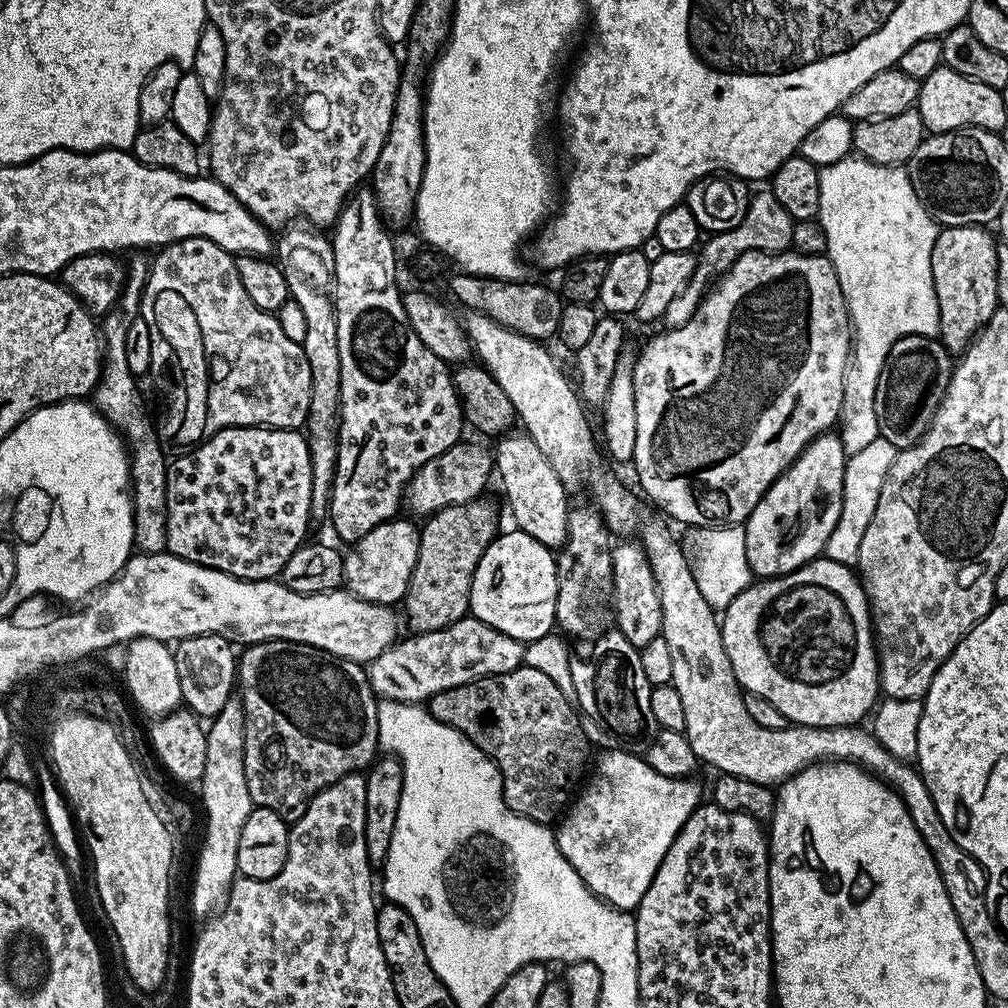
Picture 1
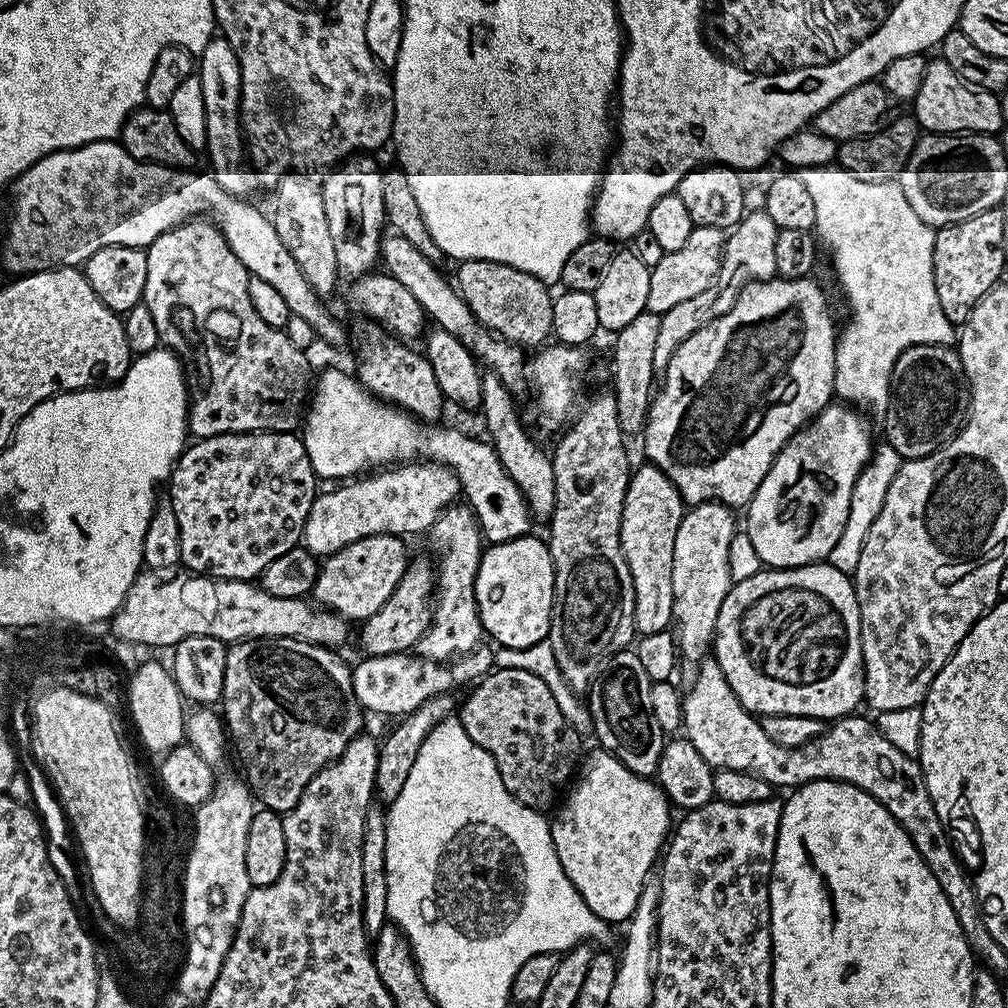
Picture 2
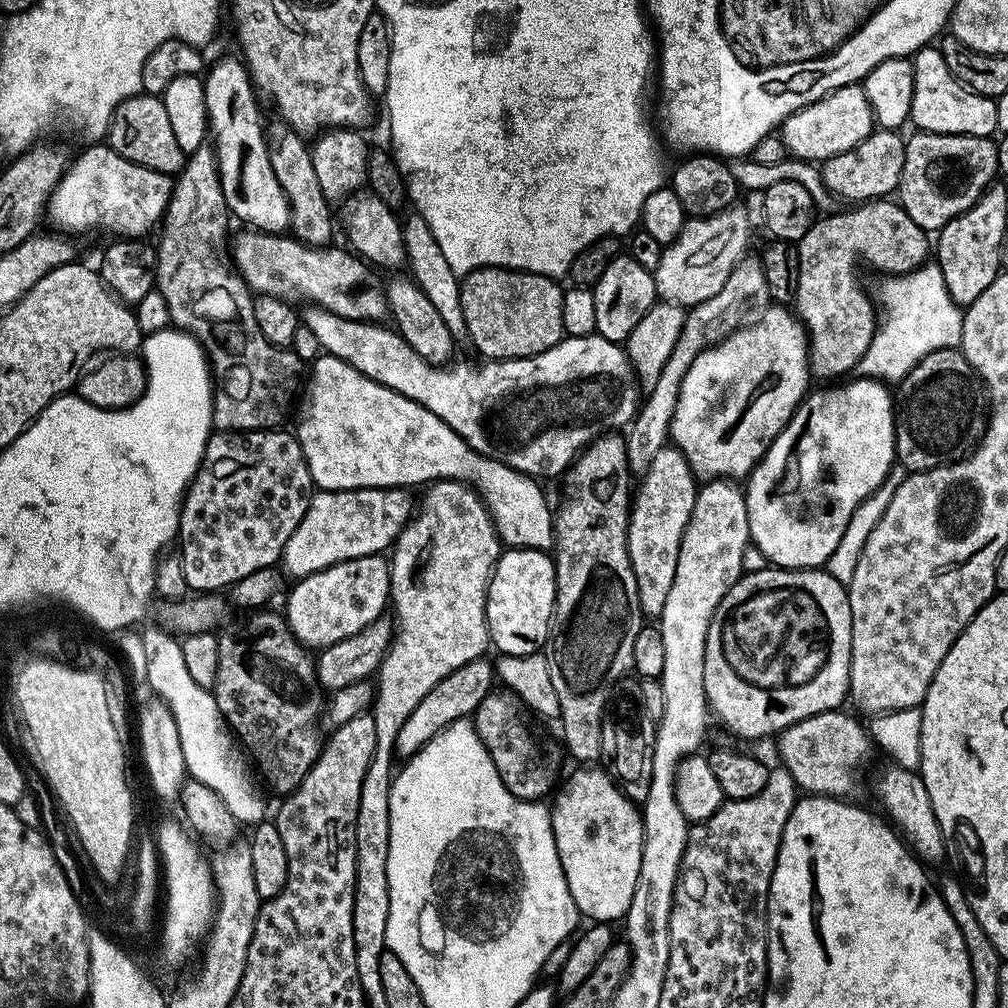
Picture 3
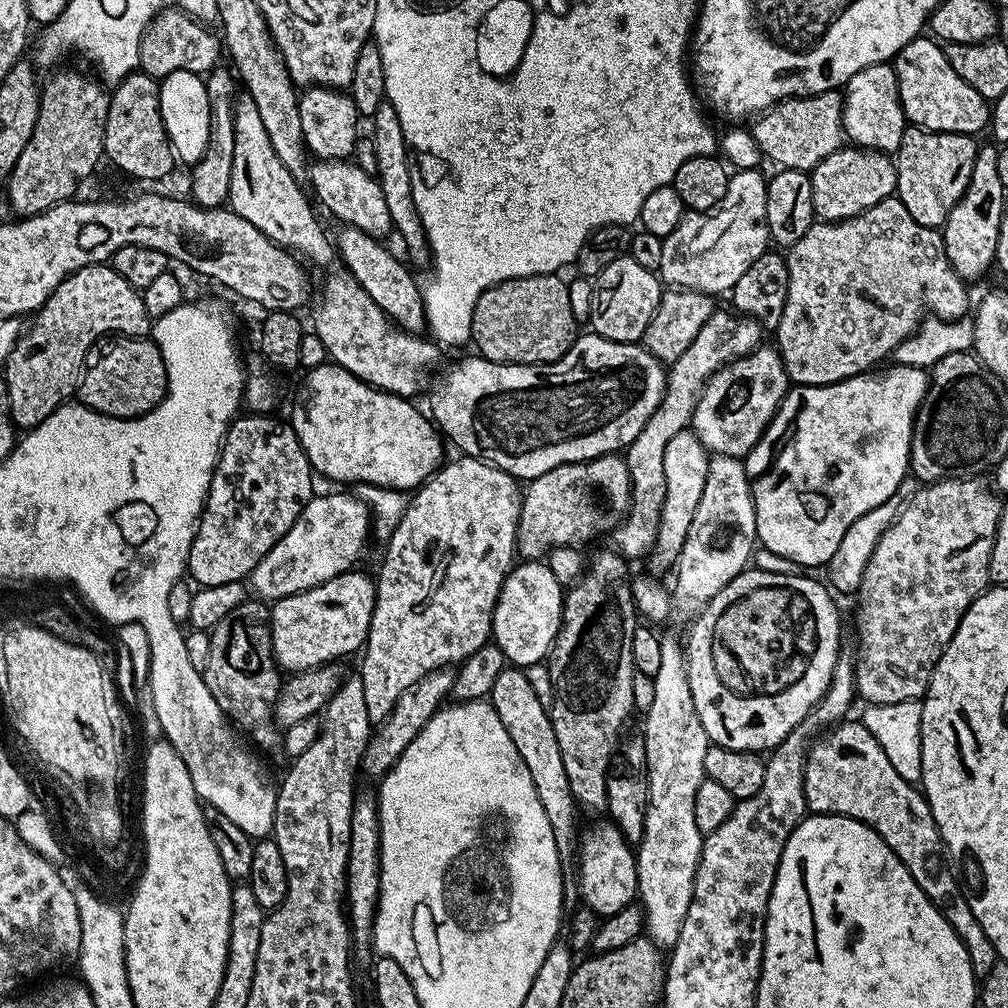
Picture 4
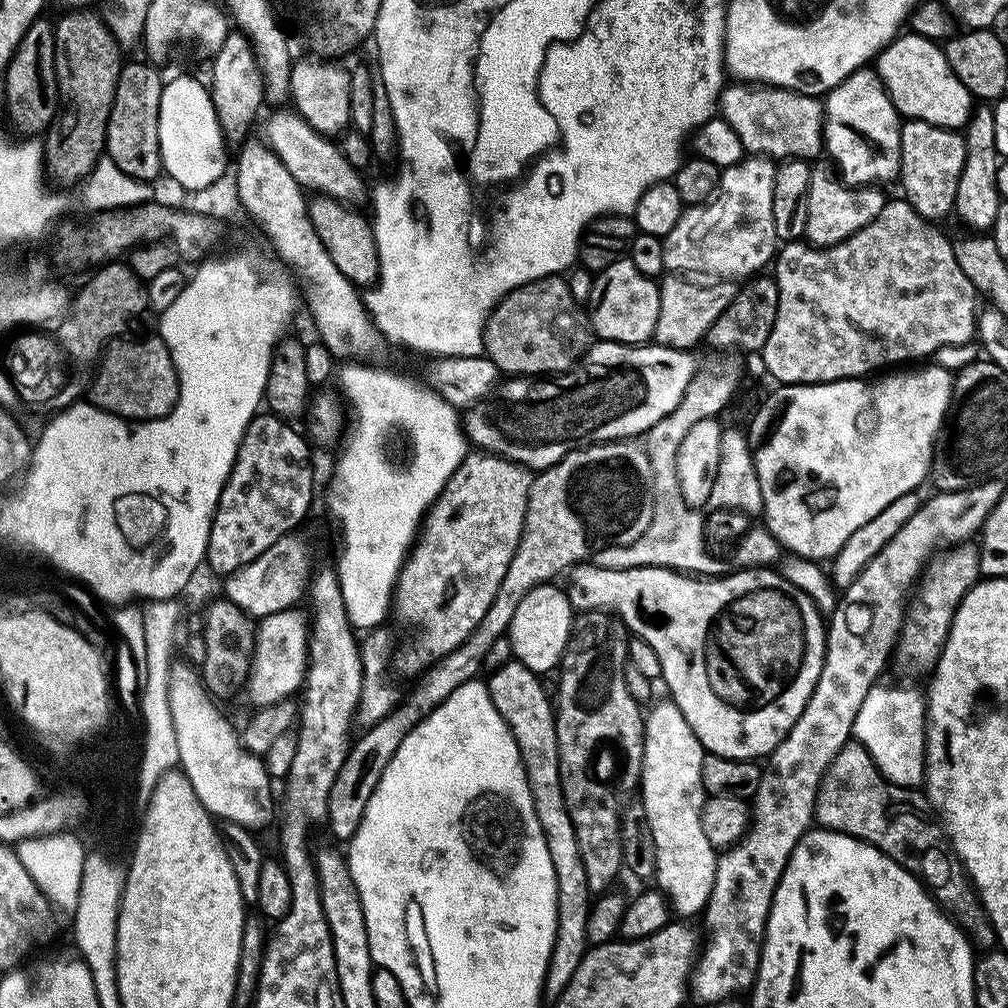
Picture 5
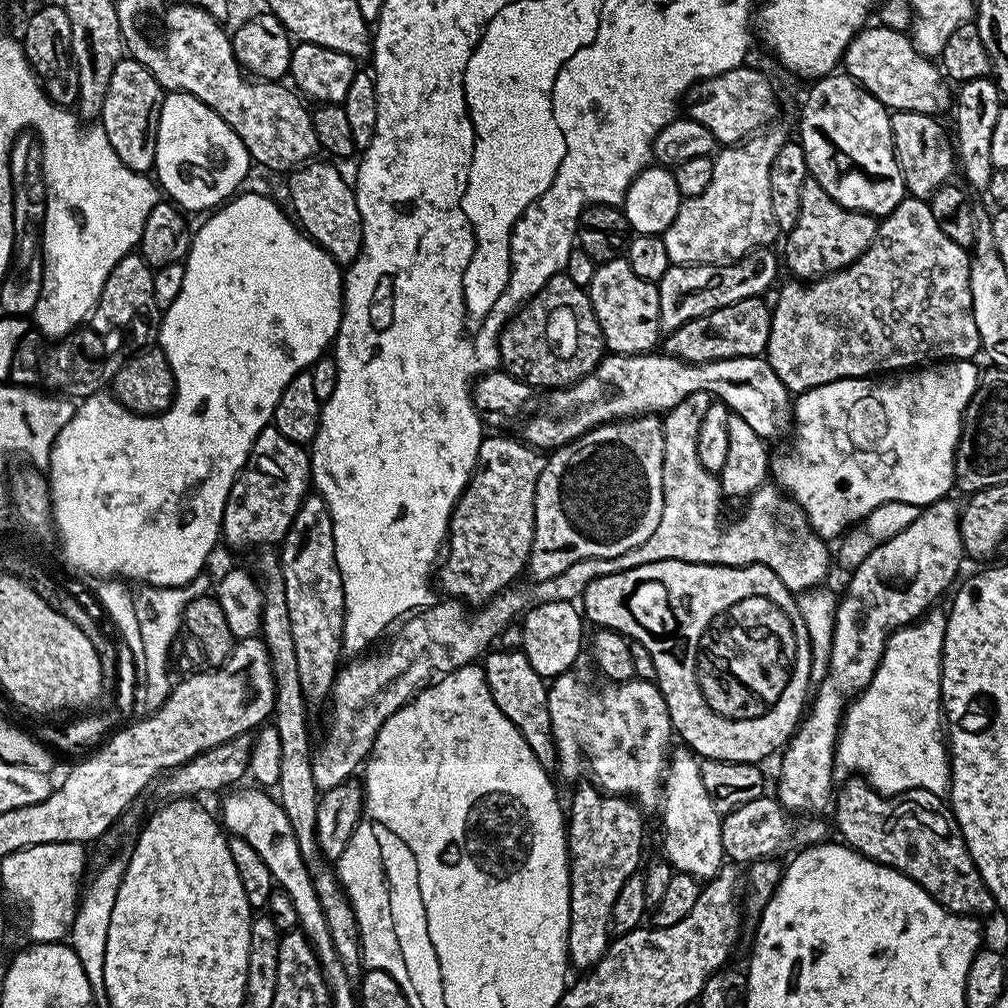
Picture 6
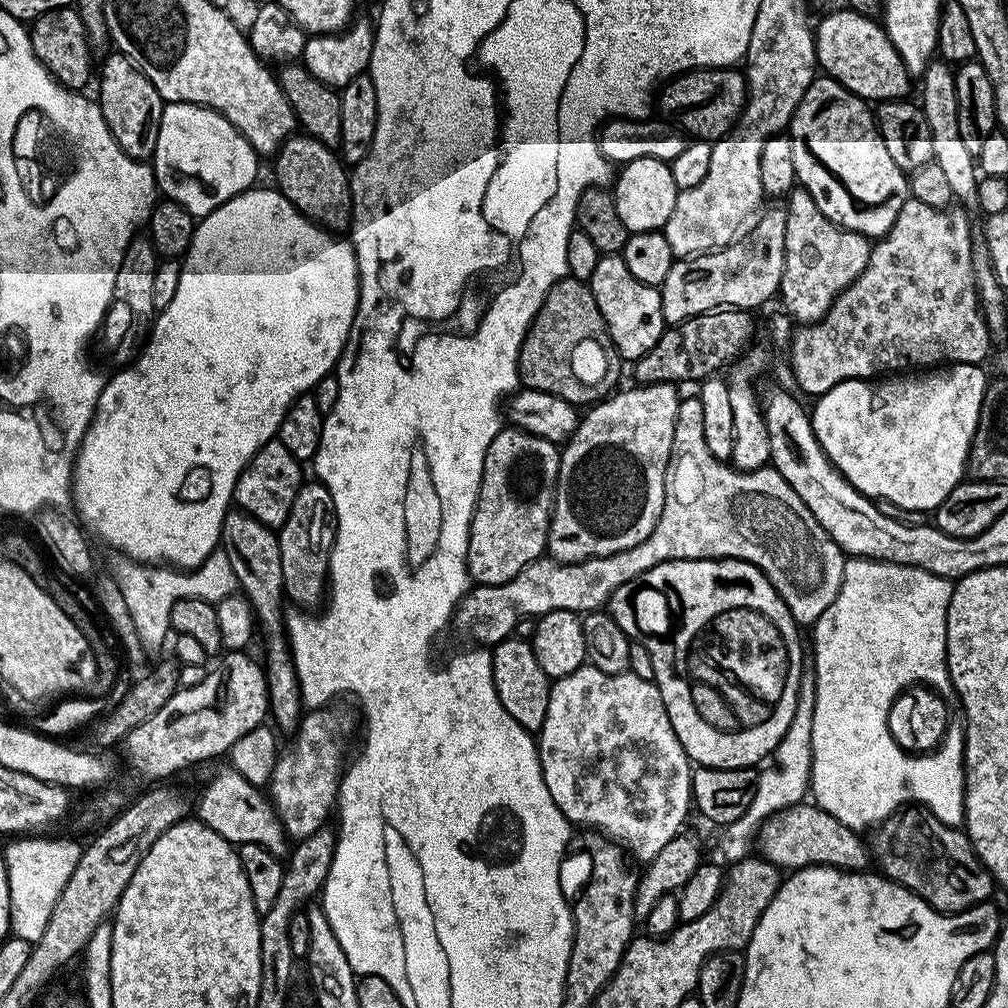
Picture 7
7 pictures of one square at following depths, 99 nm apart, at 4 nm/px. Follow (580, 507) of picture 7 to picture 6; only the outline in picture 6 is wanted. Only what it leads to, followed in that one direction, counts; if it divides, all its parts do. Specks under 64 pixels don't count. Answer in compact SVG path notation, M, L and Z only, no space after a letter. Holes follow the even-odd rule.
M656 414L599 424L585 436L555 449L544 461L534 494L534 542L528 555L527 575L532 575L533 581L549 580L574 566L574 562L618 558L618 554L642 546L658 530L662 518L663 457L664 421Z

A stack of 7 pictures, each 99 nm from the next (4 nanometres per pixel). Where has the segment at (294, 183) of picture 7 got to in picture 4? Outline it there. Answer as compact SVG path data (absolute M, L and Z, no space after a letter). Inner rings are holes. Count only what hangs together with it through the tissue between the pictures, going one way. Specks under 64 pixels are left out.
M347 226L339 230L341 232L334 236L334 247L338 253L339 263L356 279L358 286L362 286L362 290L366 290L366 294L374 298L374 302L393 325L413 334L423 333L426 328L424 297L421 285L419 283L416 285L408 273L409 265L403 259L400 261L384 242L362 230Z

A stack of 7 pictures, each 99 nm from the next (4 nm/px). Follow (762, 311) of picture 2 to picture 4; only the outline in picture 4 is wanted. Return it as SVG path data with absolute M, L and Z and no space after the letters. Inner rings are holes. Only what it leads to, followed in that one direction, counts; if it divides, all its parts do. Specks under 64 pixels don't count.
M761 346L752 355L734 360L725 368L719 368L708 379L708 383L696 397L691 431L695 432L709 453L743 458L768 429L768 424L779 410L789 387L784 357L775 347Z

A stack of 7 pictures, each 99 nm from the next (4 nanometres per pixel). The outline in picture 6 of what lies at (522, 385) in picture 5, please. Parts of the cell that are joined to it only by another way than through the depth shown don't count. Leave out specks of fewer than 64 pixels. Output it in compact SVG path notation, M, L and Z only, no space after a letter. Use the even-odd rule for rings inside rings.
M645 354L643 356L618 356L605 355L592 372L586 374L575 384L565 388L553 388L547 393L544 405L528 420L528 425L522 433L523 439L537 450L555 450L564 447L565 444L574 442L580 436L597 428L599 424L610 424L613 420L627 420L634 416L645 414L663 414L668 409L678 406L690 394L706 392L719 403L728 407L733 416L740 416L766 442L780 440L784 435L789 435L793 427L792 418L793 397L788 387L774 374L774 370L768 365L764 356L751 356L750 358L726 358L715 360L705 364L687 364L679 360L677 356L667 354Z

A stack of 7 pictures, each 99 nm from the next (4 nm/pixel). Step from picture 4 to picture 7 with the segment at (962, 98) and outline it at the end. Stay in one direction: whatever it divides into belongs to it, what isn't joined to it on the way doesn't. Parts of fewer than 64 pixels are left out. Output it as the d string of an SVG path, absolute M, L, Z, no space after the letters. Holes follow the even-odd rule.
M851 10L844 12L832 12L829 16L824 16L814 28L816 37L816 62L819 71L825 76L842 85L846 90L850 90L855 96L860 97L865 102L883 102L885 100L903 100L909 95L914 84L913 77L909 76L898 50L890 42L890 38L885 34L883 27L873 17L863 16Z

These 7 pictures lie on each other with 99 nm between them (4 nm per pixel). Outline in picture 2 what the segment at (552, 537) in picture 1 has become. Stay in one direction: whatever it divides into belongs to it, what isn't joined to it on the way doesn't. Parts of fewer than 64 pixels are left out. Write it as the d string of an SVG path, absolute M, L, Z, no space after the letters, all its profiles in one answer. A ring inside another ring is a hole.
M488 370L481 375L482 413L484 412L484 420L488 423L488 432L492 435L490 443L496 449L506 474L510 474L510 478L514 478L518 490L522 490L524 500L528 503L529 513L537 521L547 521L552 515L556 501L552 457L547 451L544 453L532 441L531 434L524 429L523 422L516 414L516 404L508 392L511 392L509 385L505 384L495 372Z

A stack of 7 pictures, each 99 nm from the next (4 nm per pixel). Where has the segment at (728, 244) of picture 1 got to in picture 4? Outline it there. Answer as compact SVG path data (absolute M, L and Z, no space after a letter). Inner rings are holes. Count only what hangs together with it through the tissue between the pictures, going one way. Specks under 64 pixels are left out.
M713 311L712 317L706 322L706 326L702 326L702 330L698 330L698 335L695 336L694 342L690 342L690 346L684 351L682 358L678 358L667 369L664 396L660 400L660 405L656 407L654 414L650 414L646 426L642 426L642 430L638 434L638 438L634 438L634 442L628 445L626 449L626 459L632 479L632 507L628 515L625 516L624 523L615 533L615 536L617 535L617 546L615 545L615 547L618 549L619 555L625 558L631 558L631 556L647 557L648 553L652 551L652 543L656 541L658 522L662 514L662 502L666 498L666 469L662 467L662 454L666 454L666 442L670 442L670 438L674 438L674 434L685 431L691 425L692 415L696 409L696 397L699 396L704 385L708 383L708 379L719 368L725 368L734 360L750 356L757 348L761 347L762 329L760 325L751 319L741 318L735 311L727 311Z

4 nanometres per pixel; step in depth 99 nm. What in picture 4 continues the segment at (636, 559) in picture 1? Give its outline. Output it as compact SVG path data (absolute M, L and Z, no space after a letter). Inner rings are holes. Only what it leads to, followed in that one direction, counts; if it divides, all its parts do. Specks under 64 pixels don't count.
M691 430L674 434L674 438L666 442L666 454L662 454L662 467L666 469L666 498L662 502L656 541L652 543L652 551L646 557L650 571L664 572L667 568L669 571L682 554L686 534L690 534L690 522L694 522L694 510L698 510L698 502L702 499L702 486L706 486L709 459L708 449L702 446L700 439Z

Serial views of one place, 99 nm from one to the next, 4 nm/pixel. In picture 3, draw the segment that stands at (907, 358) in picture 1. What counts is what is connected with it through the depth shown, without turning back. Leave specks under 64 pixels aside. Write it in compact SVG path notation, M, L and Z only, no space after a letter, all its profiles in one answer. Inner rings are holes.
M959 347L926 354L898 388L900 393L894 396L896 460L909 473L963 460L984 437L990 415L988 390Z

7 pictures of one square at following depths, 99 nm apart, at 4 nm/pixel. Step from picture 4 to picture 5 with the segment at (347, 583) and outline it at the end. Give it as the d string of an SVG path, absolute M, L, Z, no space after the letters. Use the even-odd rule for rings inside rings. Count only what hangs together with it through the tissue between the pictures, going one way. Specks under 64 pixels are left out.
M299 607L287 608L278 614L263 617L256 624L256 645L252 647L252 658L246 681L246 693L253 700L253 705L277 704L280 700L295 697L304 683L304 673L308 670L308 634L309 621L300 613Z

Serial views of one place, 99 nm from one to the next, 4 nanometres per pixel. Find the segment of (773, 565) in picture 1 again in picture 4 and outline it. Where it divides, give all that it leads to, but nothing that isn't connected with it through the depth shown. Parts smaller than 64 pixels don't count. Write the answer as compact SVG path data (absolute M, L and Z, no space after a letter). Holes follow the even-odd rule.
M905 364L891 366L885 372L881 370L869 370L863 376L852 376L848 380L840 380L836 384L823 384L822 386L799 386L789 387L788 393L784 396L779 410L768 424L768 429L762 434L759 442L748 451L743 457L744 469L748 475L748 481L752 484L752 497L754 498L754 514L756 515L756 539L759 547L770 550L798 566L804 564L808 568L816 568L827 565L828 560L838 550L842 538L846 538L846 530L854 526L862 514L874 510L874 506L882 506L896 491L900 484L910 472L908 459L910 458L910 446L912 445L912 424L916 421L916 409L924 397L928 395L930 376L925 369L911 368Z

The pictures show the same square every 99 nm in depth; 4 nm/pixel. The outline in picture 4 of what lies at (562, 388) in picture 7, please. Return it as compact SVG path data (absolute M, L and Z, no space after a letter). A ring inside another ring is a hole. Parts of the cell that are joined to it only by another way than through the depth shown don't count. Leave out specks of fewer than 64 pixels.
M544 273L542 275L523 276L522 278L508 279L506 282L496 283L495 286L485 290L478 298L474 306L474 315L471 319L471 343L475 345L475 351L484 359L499 364L547 364L556 361L573 345L577 336L580 334L580 324L574 318L570 305L570 296L566 280L561 279L559 273Z

